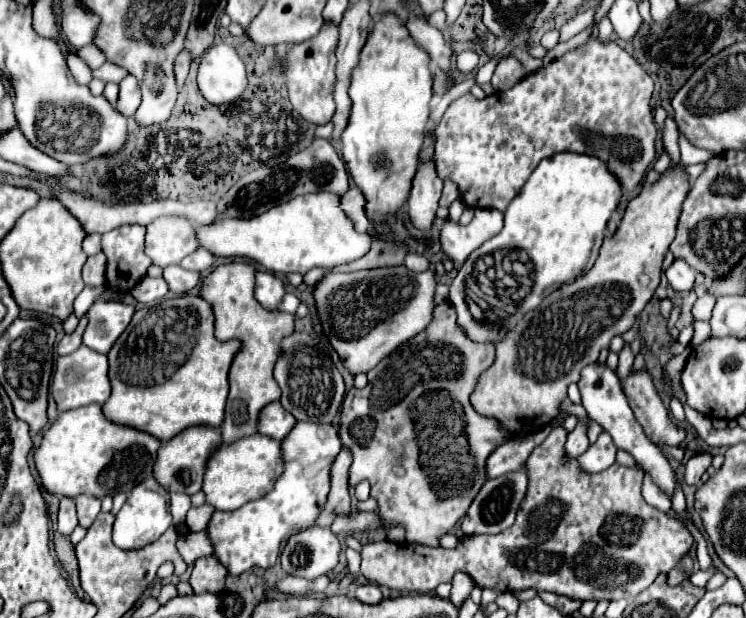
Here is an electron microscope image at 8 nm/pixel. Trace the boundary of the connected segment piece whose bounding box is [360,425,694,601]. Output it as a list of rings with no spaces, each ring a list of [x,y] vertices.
[[[558,425],[552,429],[552,433],[544,439],[544,443],[540,443],[528,457],[526,461],[526,471],[528,471],[528,489],[526,489],[526,495],[524,495],[524,501],[518,509],[518,515],[516,515],[516,521],[510,529],[502,531],[500,535],[462,535],[458,539],[458,545],[454,549],[442,549],[442,547],[426,547],[426,545],[418,545],[418,543],[394,543],[394,541],[378,541],[369,543],[363,546],[360,557],[361,567],[360,573],[366,577],[369,581],[376,582],[376,585],[386,585],[390,589],[396,589],[396,591],[406,591],[406,593],[430,593],[436,589],[436,585],[440,583],[450,583],[454,573],[456,571],[462,571],[462,573],[468,573],[474,583],[480,587],[480,589],[494,589],[498,593],[504,593],[504,591],[522,591],[522,589],[536,589],[536,591],[552,591],[552,593],[560,593],[560,595],[566,595],[566,597],[572,597],[572,599],[580,599],[580,601],[586,601],[586,599],[628,599],[632,601],[632,597],[636,597],[640,591],[644,591],[648,585],[652,585],[652,581],[660,575],[660,573],[668,573],[682,555],[686,555],[690,551],[690,545],[694,541],[692,533],[678,521],[670,519],[664,511],[658,511],[654,507],[650,507],[644,497],[642,497],[642,479],[644,479],[644,473],[640,473],[638,467],[622,467],[618,463],[614,463],[612,467],[608,467],[606,471],[602,473],[588,473],[580,467],[580,463],[576,459],[570,459],[566,457],[566,451],[564,451],[564,443],[566,443],[566,437],[568,437],[568,431]]]

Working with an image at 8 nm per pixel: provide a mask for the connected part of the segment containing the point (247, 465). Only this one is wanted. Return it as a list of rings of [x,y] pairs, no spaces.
[[[250,435],[232,443],[220,443],[206,461],[202,491],[206,503],[218,511],[234,511],[248,501],[264,497],[272,489],[272,481],[280,475],[280,441],[264,435]]]

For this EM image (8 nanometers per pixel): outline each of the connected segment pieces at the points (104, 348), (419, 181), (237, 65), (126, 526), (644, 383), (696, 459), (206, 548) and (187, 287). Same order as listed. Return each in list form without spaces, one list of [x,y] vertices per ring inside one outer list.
[[[96,301],[86,313],[88,325],[82,335],[82,345],[98,353],[108,353],[116,337],[128,327],[132,315],[134,305],[122,301]]]
[[[434,159],[420,161],[408,195],[408,215],[414,227],[428,229],[432,225],[440,195],[442,195],[442,179],[436,173]]]
[[[226,43],[212,45],[198,67],[198,87],[212,105],[228,105],[240,99],[248,87],[244,61]]]
[[[150,477],[148,481],[142,481],[140,485],[136,485],[136,489],[132,489],[126,503],[118,511],[116,521],[114,521],[112,539],[114,539],[114,545],[124,551],[142,549],[144,545],[156,541],[172,525],[174,523],[170,515],[170,495],[168,491],[160,489],[160,485],[156,485],[156,481]]]
[[[644,369],[638,373],[630,373],[622,381],[622,389],[628,397],[628,403],[632,403],[636,419],[656,445],[680,445],[686,439],[686,429],[670,423],[662,397]]]
[[[698,453],[698,455],[690,457],[686,461],[686,465],[684,465],[682,483],[686,483],[686,485],[700,485],[700,477],[710,465],[712,465],[712,457],[708,453]]]
[[[200,531],[200,533],[186,533],[178,539],[176,543],[182,559],[186,561],[186,565],[192,565],[196,559],[200,557],[206,557],[212,553],[212,545],[206,537],[206,531]]]
[[[168,265],[168,267],[164,267],[162,277],[166,279],[170,291],[178,293],[178,295],[192,291],[198,285],[198,281],[200,281],[200,273],[186,271],[180,265]]]

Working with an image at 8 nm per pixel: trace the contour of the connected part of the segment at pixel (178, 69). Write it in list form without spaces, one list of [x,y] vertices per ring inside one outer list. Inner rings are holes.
[[[184,51],[184,53],[180,53],[180,57],[176,57],[176,61],[174,61],[174,77],[176,77],[176,85],[178,85],[178,87],[184,85],[186,75],[188,75],[188,69],[190,69],[190,55]]]

